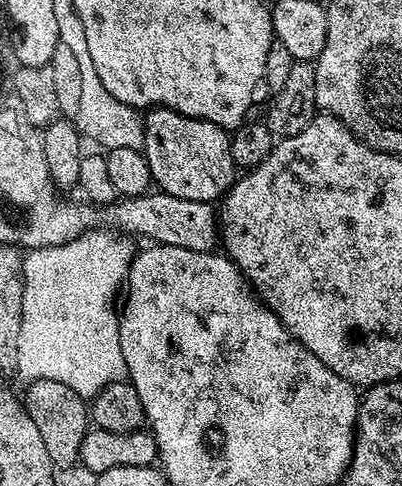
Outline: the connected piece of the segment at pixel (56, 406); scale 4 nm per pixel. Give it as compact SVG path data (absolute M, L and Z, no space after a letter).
M35 380L23 392L23 403L31 422L39 429L43 437L43 446L51 458L54 469L69 468L76 465L81 458L83 438L91 427L91 417L86 397L75 394L71 386L63 386L54 380Z

